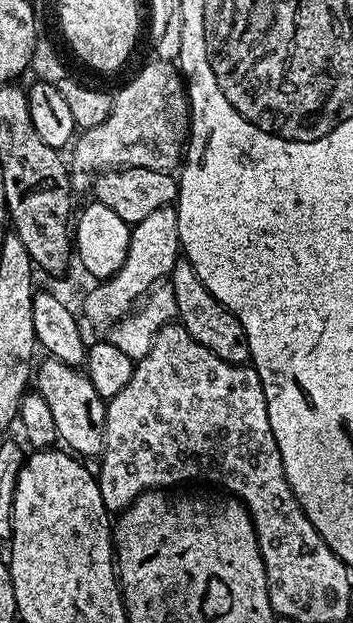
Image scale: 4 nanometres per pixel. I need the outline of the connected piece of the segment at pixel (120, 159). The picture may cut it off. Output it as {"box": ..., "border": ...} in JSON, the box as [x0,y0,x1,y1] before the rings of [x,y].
{"box":[69,53,191,191],"border":[[[174,53],[160,54],[158,56],[159,61],[151,61],[127,86],[124,87],[120,93],[114,94],[114,105],[112,110],[109,111],[108,118],[103,123],[98,124],[93,128],[82,130],[74,140],[71,152],[73,151],[72,157],[69,157],[69,168],[71,170],[71,185],[76,191],[87,190],[92,186],[94,178],[98,171],[119,171],[124,167],[134,167],[140,165],[146,169],[175,169],[176,167],[182,166],[183,163],[183,151],[185,148],[185,141],[187,134],[191,132],[191,90],[187,88],[187,75],[183,71],[182,64]]]}

